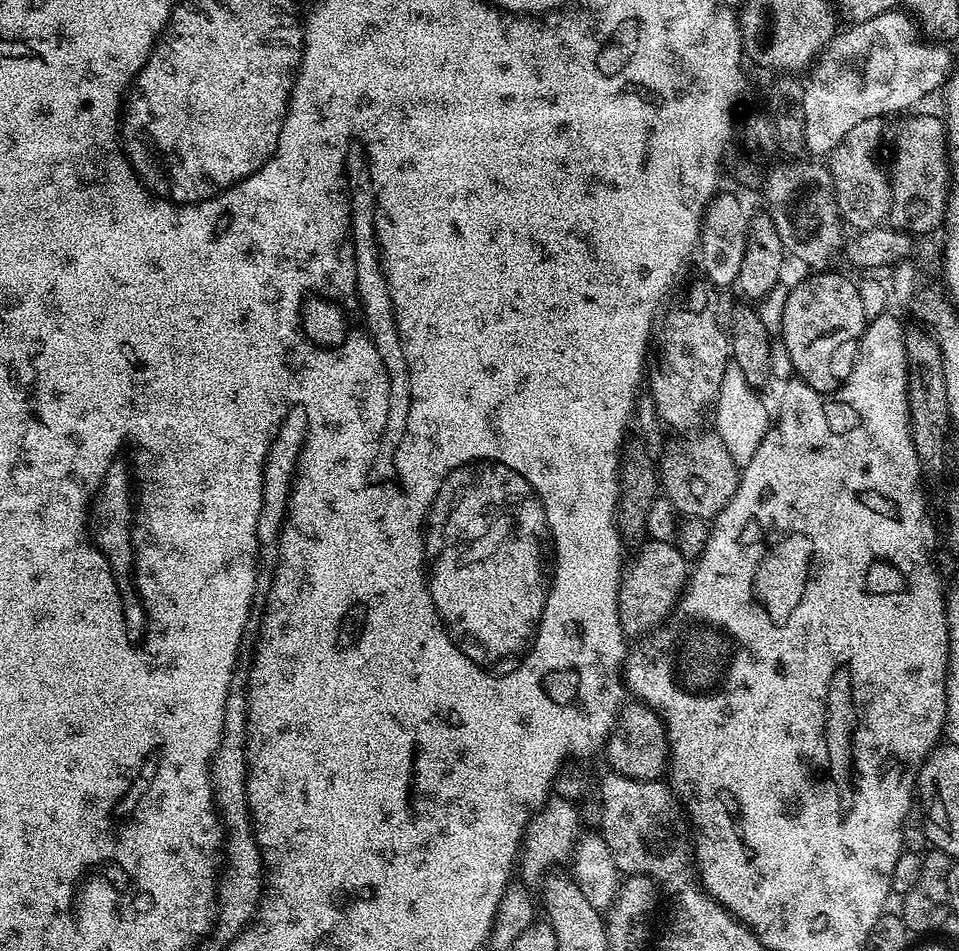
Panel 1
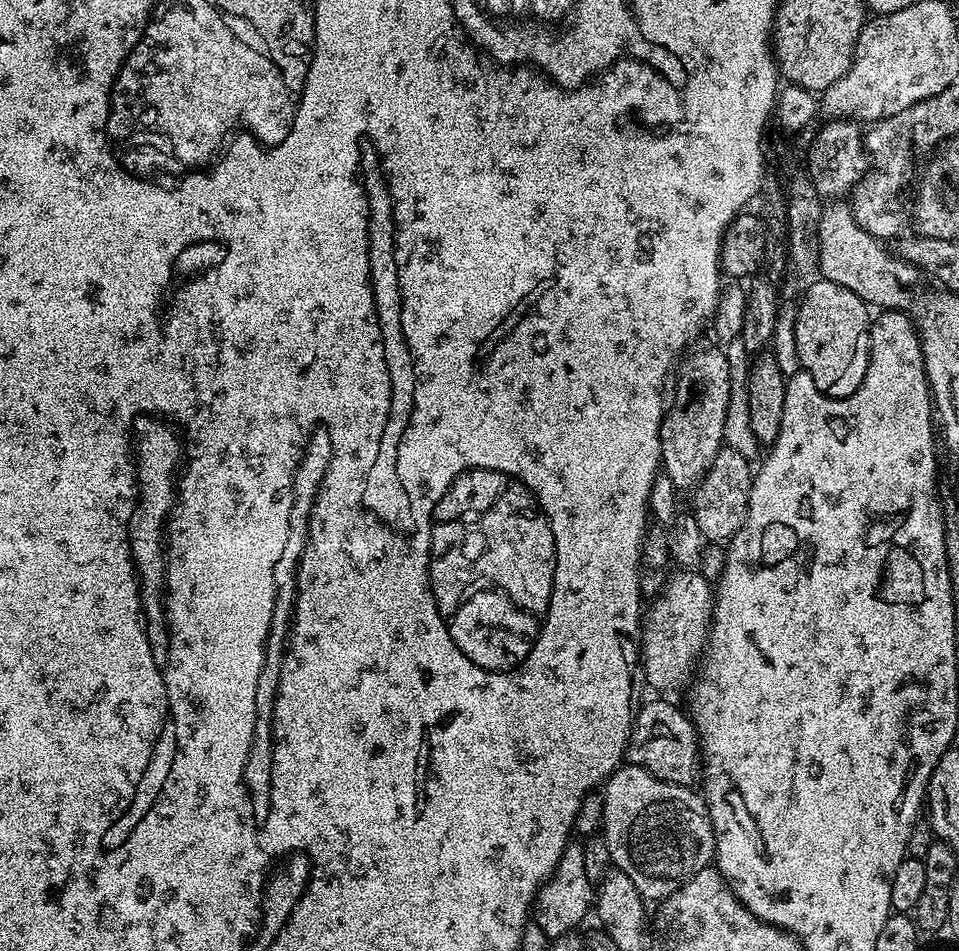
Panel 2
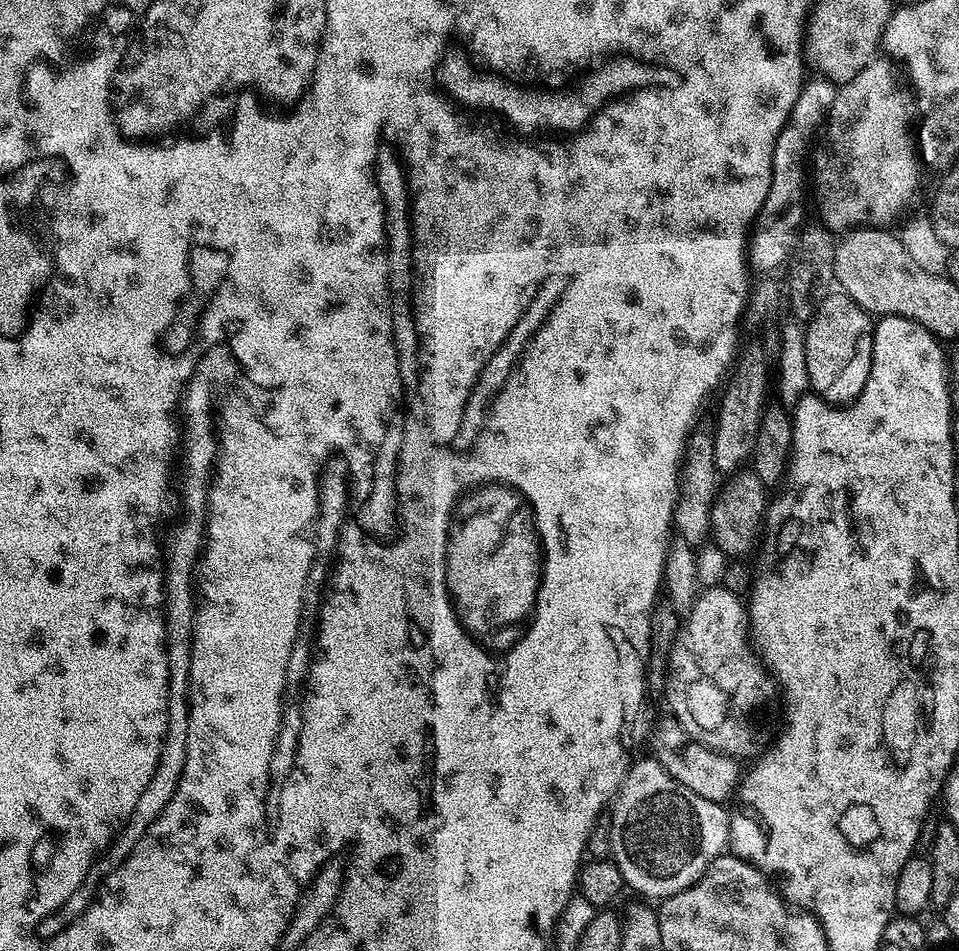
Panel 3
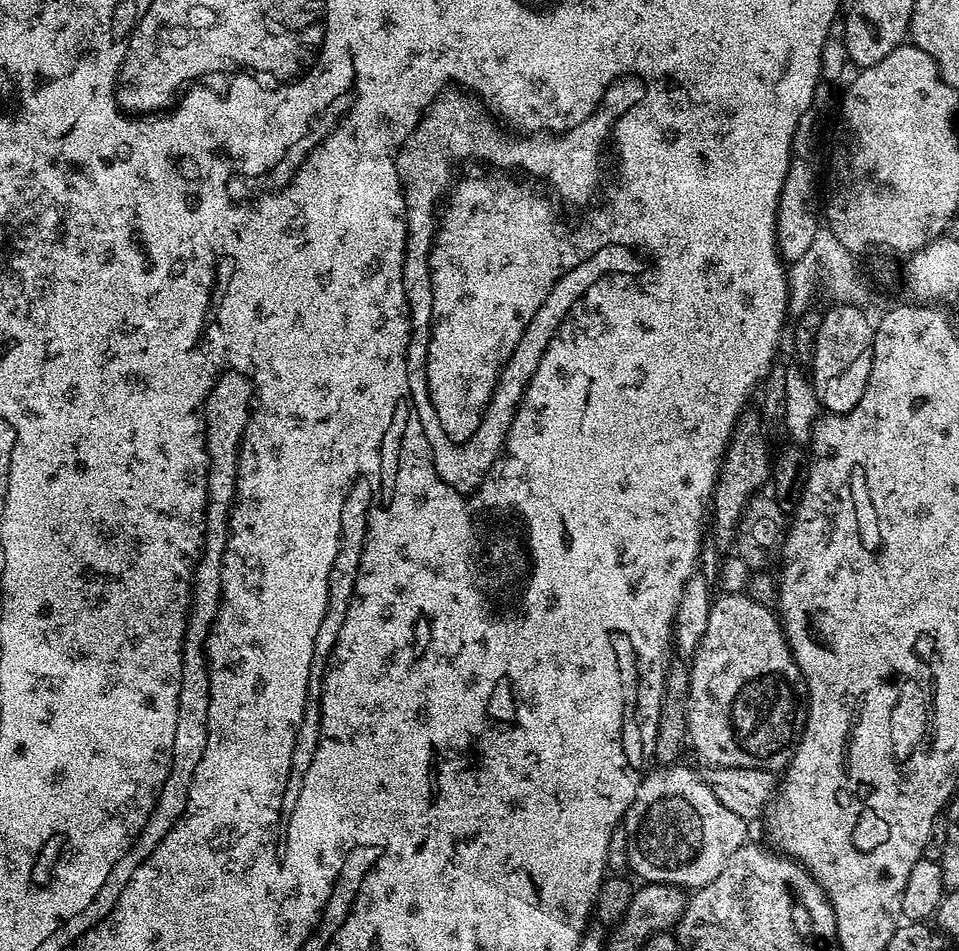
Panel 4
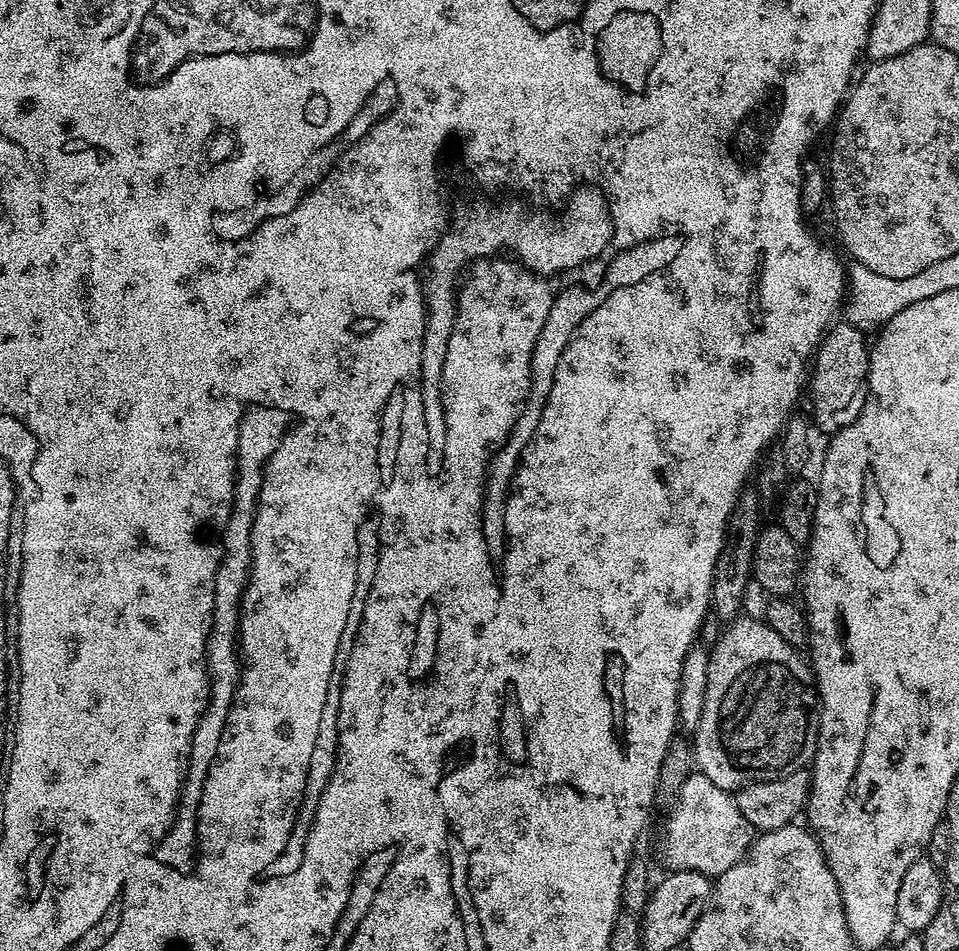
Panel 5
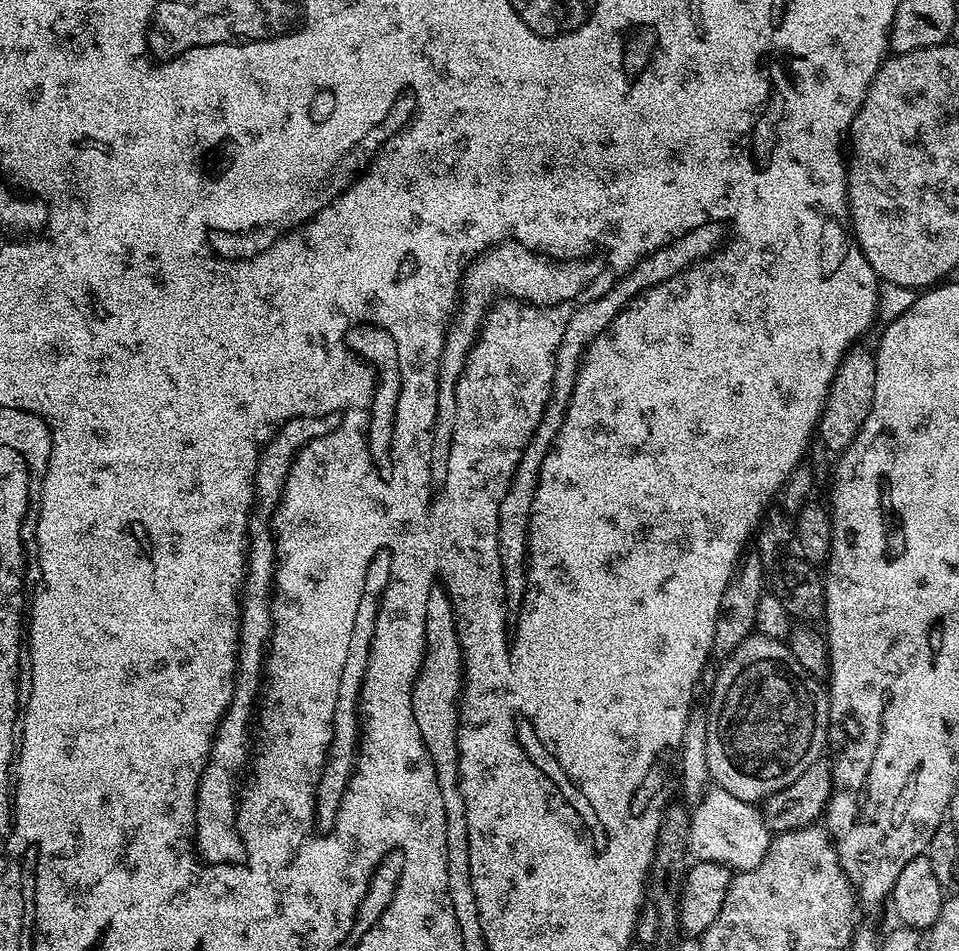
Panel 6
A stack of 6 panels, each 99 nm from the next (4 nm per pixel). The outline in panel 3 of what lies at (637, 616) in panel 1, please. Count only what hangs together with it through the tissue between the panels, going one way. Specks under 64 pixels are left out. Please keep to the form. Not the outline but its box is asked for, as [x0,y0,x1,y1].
[666,586,778,757]

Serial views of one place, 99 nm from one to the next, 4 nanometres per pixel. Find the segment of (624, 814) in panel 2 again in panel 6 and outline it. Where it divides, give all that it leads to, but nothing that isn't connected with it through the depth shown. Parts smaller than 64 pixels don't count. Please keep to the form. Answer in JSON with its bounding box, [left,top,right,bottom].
[687,786,772,872]

